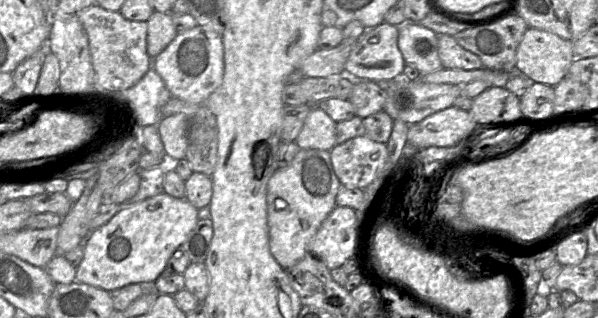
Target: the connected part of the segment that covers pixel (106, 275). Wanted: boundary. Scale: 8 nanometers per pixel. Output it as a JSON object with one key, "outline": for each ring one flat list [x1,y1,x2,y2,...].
{"outline":[[165,192,133,204,118,211,110,221,89,233,84,244,84,257,76,268,77,282,86,283,106,291,123,286,155,281,166,269,167,261,173,252,186,241,189,233,198,222,198,210,186,198,178,199]]}

